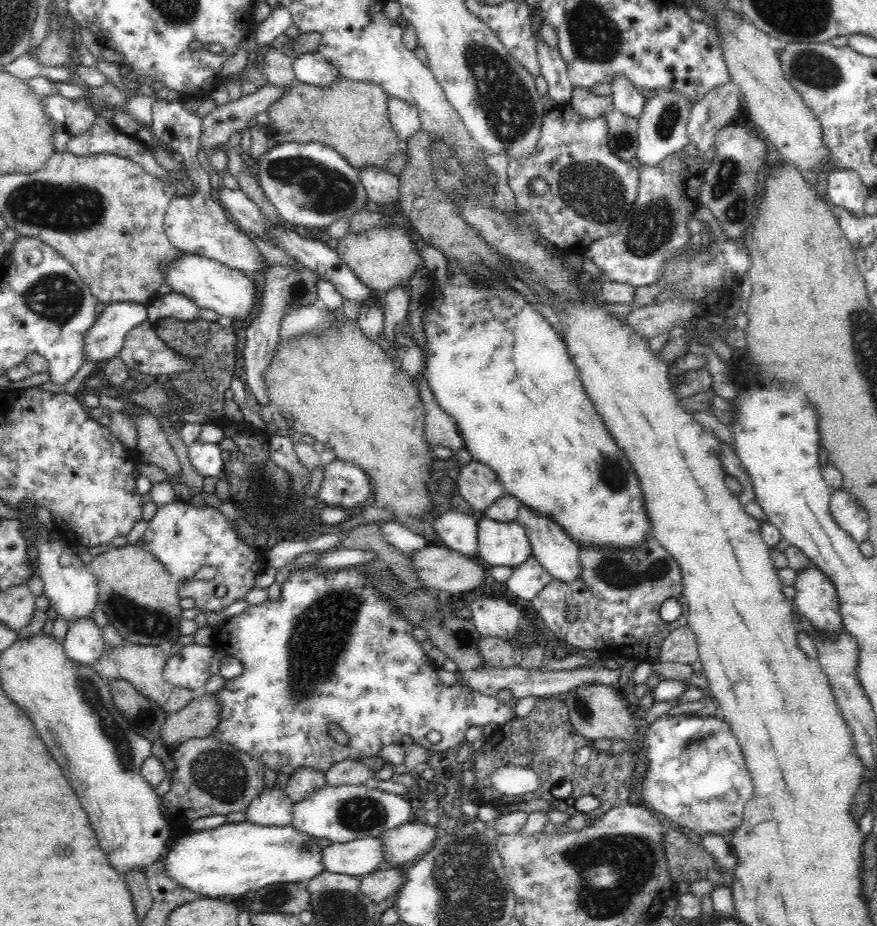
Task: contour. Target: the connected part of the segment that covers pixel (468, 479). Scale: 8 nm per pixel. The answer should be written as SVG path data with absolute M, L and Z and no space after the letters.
M474 460L459 470L457 488L463 500L475 511L482 512L506 494L496 473L485 464Z

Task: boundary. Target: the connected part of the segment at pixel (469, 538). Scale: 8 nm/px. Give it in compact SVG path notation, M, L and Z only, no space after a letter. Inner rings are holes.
M451 508L438 515L433 525L442 540L441 545L460 553L466 559L476 558L479 561L478 525L472 515Z

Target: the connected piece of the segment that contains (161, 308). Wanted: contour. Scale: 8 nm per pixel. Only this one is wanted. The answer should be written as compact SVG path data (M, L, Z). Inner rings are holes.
M179 292L160 295L146 304L147 319L153 324L166 317L176 317L181 321L191 321L198 317L198 305Z

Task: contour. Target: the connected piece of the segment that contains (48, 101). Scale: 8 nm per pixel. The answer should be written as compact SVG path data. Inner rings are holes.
M62 95L42 97L46 113L54 119L54 149L58 152L68 152L68 142L78 138L80 134L94 128L94 123L100 118L89 102L84 99L70 100Z

